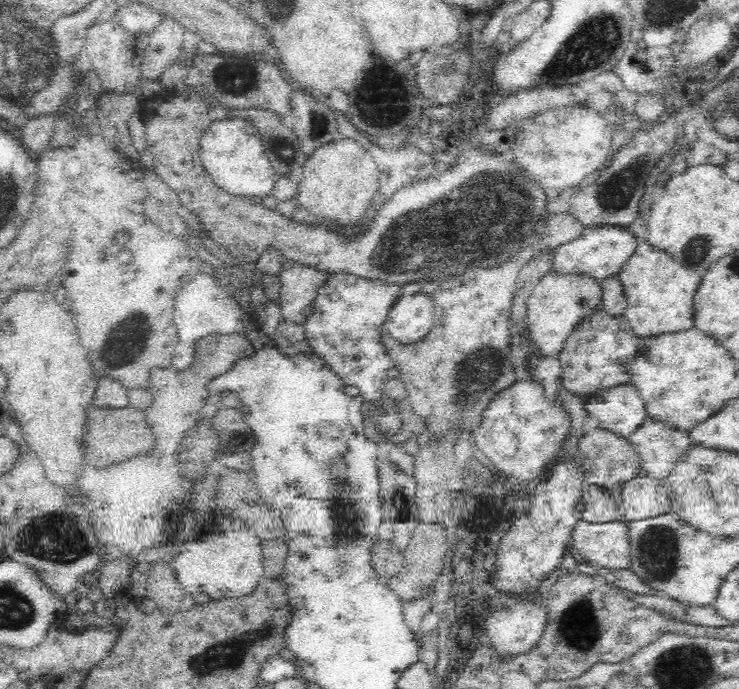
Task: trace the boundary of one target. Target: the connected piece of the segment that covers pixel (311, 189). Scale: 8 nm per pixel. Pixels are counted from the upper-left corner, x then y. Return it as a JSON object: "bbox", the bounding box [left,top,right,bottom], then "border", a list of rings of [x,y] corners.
{"bbox":[296,140,379,230],"border":[[[334,140],[318,148],[312,155],[305,157],[302,178],[298,180],[296,200],[300,207],[306,208],[309,216],[315,216],[315,222],[332,227],[334,230],[348,230],[348,226],[365,228],[370,219],[370,202],[379,189],[379,168],[370,153],[366,152],[354,140]]]}

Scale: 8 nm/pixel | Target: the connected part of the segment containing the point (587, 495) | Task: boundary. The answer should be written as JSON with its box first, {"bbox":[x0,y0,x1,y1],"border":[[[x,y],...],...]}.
{"bbox":[581,481,622,524],"border":[[[583,481],[581,489],[584,497],[582,520],[592,524],[622,520],[619,500],[609,490],[602,490],[600,486],[586,481]]]}

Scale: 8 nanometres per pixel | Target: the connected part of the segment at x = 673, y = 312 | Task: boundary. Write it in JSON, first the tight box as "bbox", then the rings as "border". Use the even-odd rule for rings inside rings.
{"bbox":[616,242,700,336],"border":[[[648,242],[636,245],[634,254],[622,265],[616,275],[628,298],[626,318],[640,336],[656,336],[664,332],[686,330],[694,326],[694,294],[700,284],[696,270],[676,262],[664,250],[656,250]]]}

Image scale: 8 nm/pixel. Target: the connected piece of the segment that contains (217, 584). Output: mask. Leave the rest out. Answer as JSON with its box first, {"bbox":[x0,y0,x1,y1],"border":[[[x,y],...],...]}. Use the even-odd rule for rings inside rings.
{"bbox":[169,526,262,600],"border":[[[244,526],[244,532],[240,532],[242,536],[236,538],[236,534],[210,534],[210,538],[206,538],[206,542],[184,542],[178,544],[176,552],[171,555],[169,561],[176,571],[178,581],[182,583],[182,587],[187,590],[188,595],[194,592],[206,592],[212,600],[222,600],[239,597],[252,592],[258,582],[262,580],[262,562],[260,562],[260,538],[254,536],[250,532],[248,526]]]}

